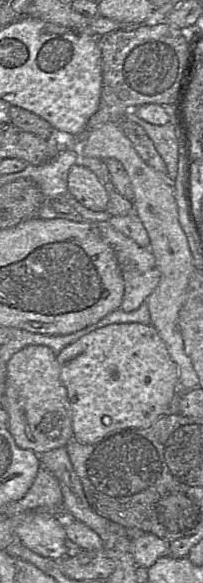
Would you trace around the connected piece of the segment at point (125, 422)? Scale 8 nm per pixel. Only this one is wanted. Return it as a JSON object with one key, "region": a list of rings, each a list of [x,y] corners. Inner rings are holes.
{"region":[[[114,323],[82,336],[57,354],[60,380],[65,386],[71,410],[73,438],[82,444],[93,444],[124,428],[148,428],[160,417],[168,414],[172,398],[179,388],[179,367],[172,360],[167,347],[153,325],[141,323]]]}

